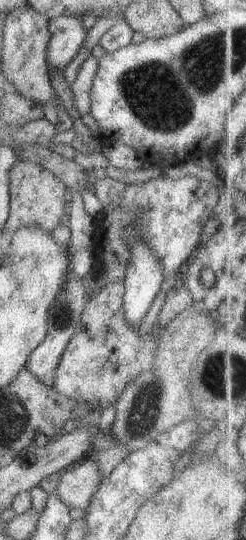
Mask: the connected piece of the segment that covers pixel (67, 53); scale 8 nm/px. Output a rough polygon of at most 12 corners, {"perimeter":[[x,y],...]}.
{"perimeter":[[83,16],[48,19],[48,74],[63,72],[88,29]]}

